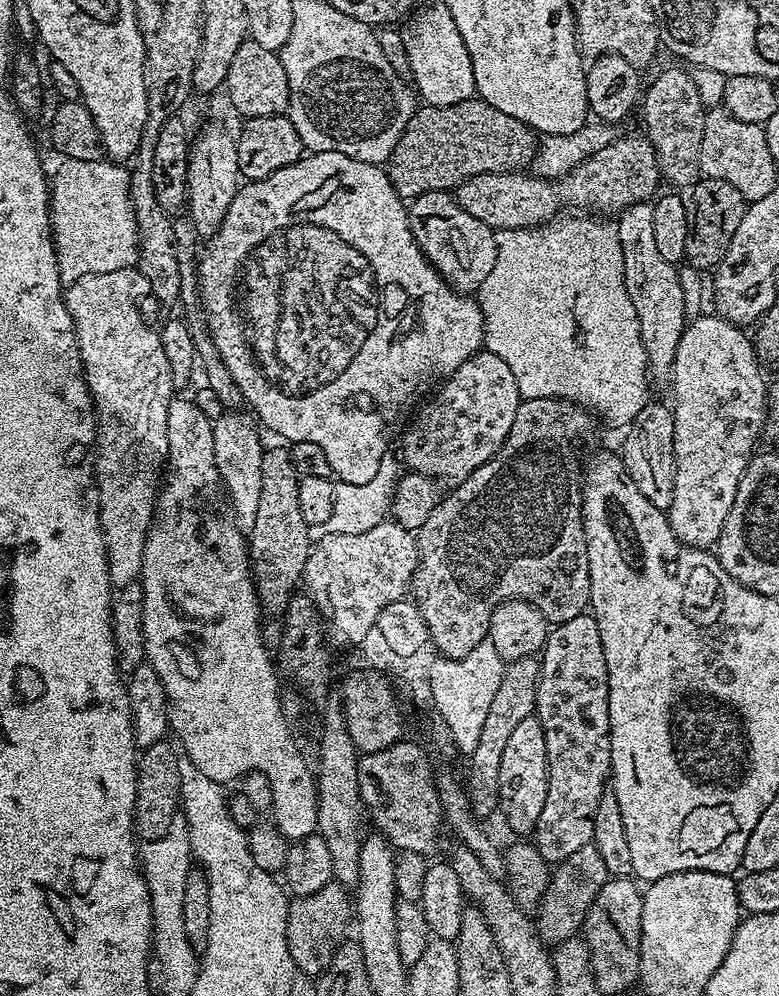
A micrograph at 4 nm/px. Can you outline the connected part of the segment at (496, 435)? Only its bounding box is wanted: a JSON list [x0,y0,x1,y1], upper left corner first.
[399,350,522,486]

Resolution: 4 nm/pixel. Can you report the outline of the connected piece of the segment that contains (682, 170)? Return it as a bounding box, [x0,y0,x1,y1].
[642,67,706,190]

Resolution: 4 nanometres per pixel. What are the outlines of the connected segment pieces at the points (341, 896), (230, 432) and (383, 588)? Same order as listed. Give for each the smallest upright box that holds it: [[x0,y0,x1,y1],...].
[[286,882,354,978],[212,410,266,530],[303,522,420,645]]

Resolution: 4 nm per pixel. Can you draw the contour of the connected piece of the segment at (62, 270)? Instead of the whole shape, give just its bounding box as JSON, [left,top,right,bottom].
[49,157,139,286]

